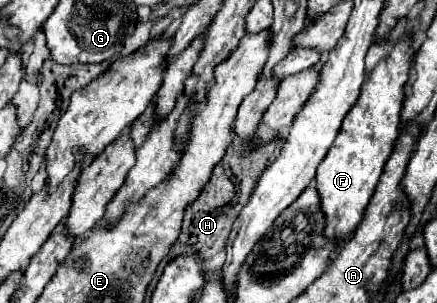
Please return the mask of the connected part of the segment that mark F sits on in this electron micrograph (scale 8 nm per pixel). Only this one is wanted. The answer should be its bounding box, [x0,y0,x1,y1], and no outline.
[316,39,412,247]

